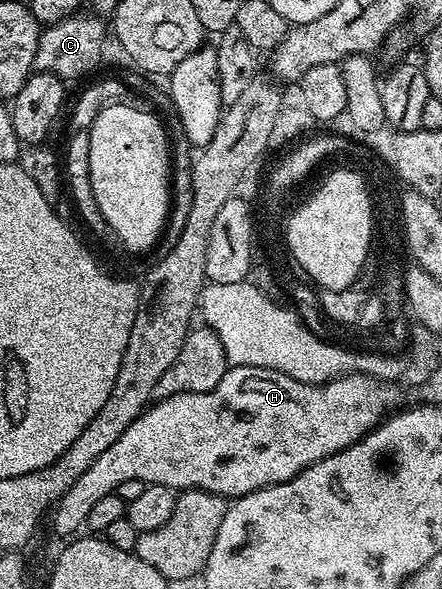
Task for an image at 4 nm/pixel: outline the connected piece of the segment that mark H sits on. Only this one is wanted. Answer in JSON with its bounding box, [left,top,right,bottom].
[50,365,401,539]

